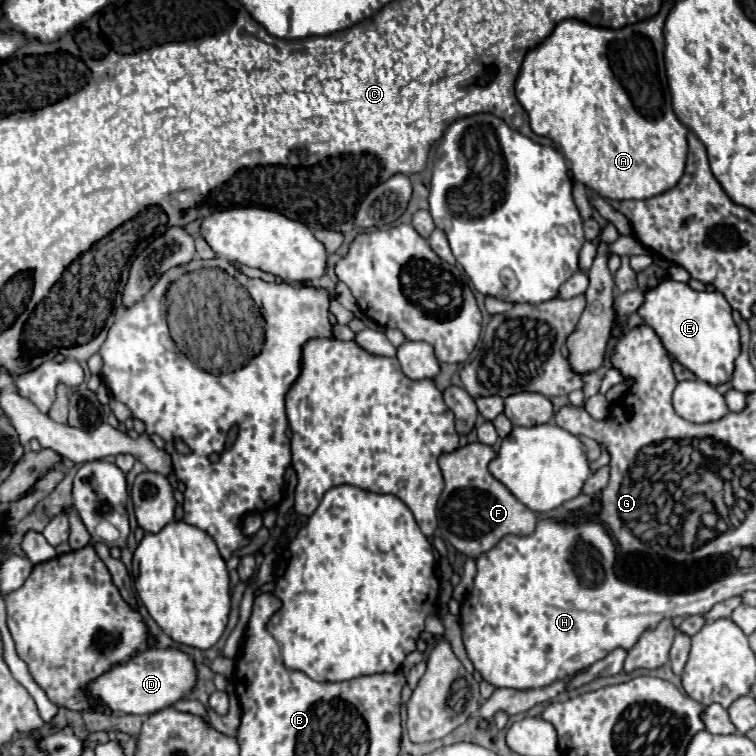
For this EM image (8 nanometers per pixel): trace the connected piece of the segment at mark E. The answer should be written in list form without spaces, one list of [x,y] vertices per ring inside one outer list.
[[[664,276],[658,286],[644,292],[644,304],[638,308],[638,316],[656,332],[666,352],[700,380],[708,384],[730,380],[734,360],[740,354],[740,332],[732,320],[730,304],[718,290],[698,292],[684,282]]]

